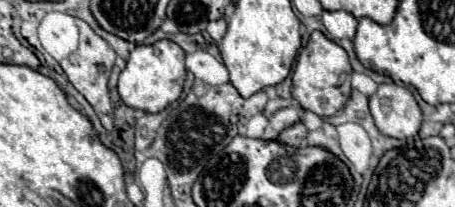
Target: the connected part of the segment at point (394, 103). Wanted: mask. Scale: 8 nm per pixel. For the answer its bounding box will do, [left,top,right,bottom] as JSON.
[369,83,423,139]

